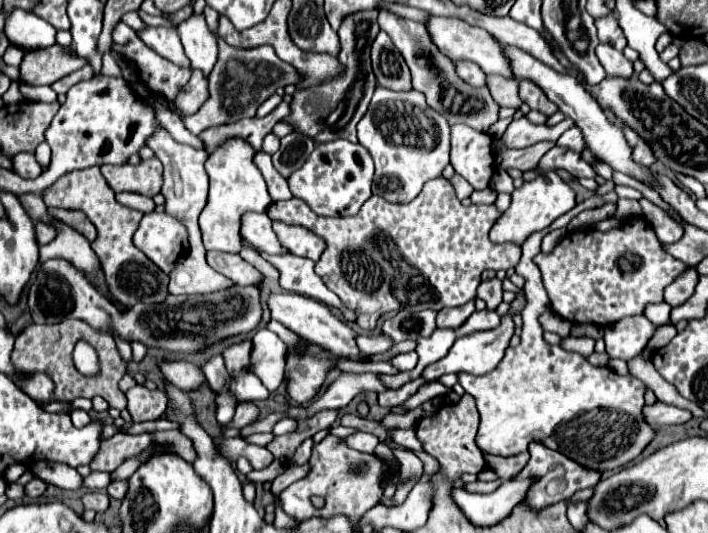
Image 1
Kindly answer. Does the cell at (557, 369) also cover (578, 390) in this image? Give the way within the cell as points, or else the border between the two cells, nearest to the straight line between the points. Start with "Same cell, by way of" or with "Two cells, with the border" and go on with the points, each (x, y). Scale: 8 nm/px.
Same cell, by way of (570, 378)

